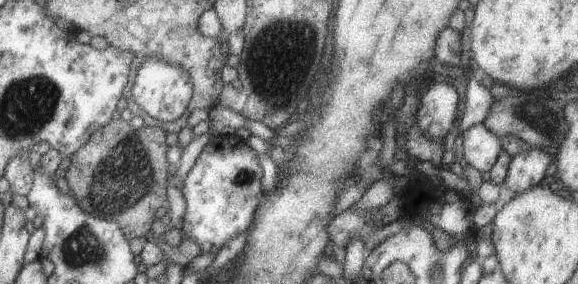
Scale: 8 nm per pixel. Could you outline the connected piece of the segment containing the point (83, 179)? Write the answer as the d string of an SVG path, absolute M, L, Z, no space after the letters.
M123 119L111 120L97 128L74 154L62 174L77 205L88 214L114 221L130 240L143 236L154 222L154 212L167 202L167 171L164 141L166 133L158 127L134 129Z

